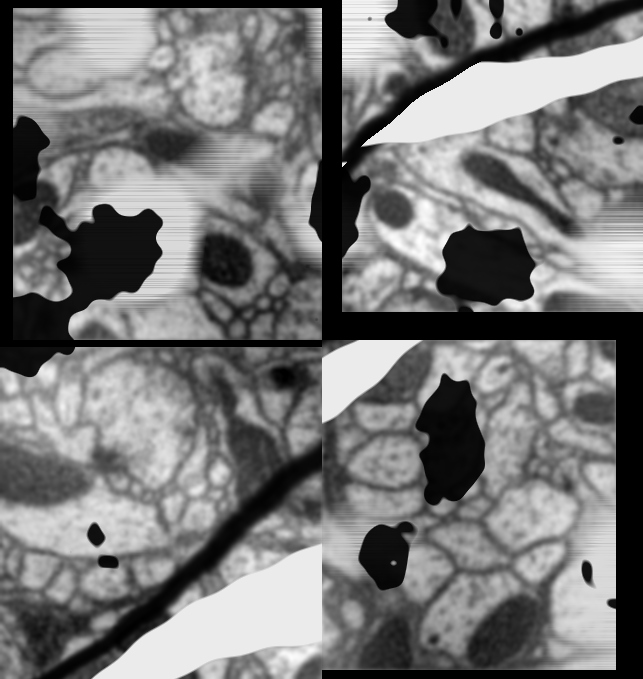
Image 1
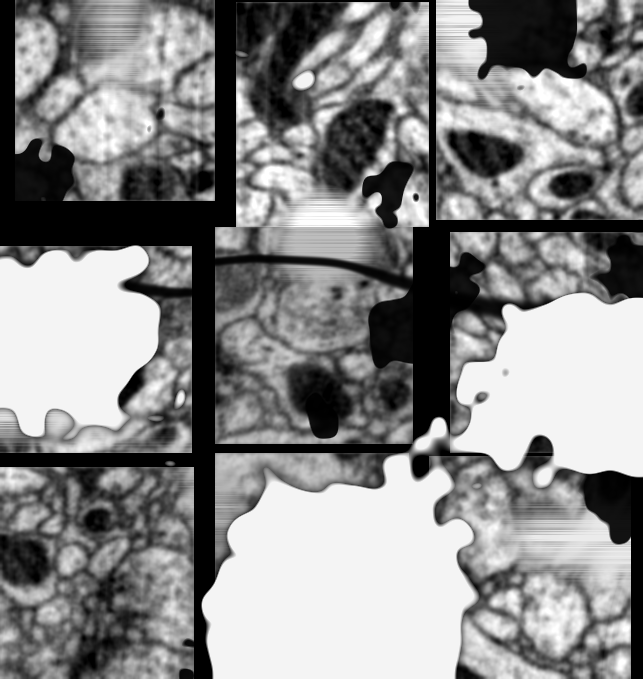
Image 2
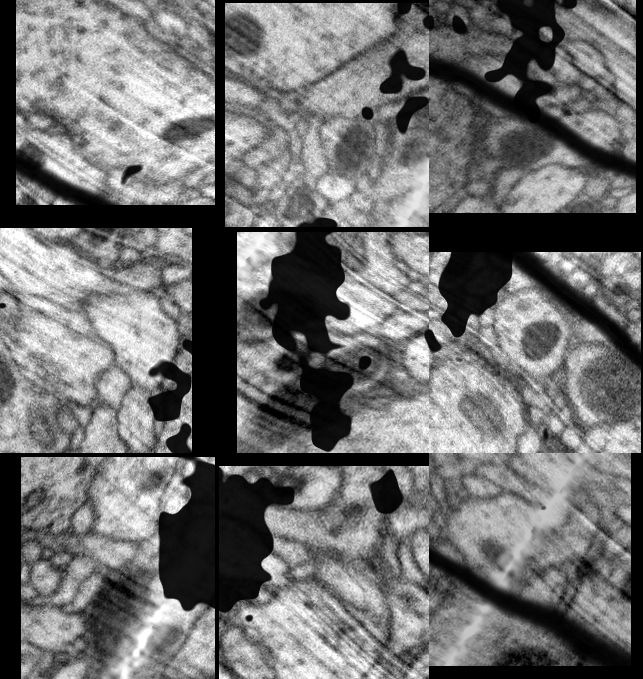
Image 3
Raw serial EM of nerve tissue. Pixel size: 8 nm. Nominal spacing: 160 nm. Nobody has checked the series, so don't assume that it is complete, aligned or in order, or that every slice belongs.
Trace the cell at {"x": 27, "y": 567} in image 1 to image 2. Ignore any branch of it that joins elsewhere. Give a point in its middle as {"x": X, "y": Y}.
{"x": 242, "y": 409}

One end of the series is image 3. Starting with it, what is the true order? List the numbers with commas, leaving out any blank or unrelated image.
3, 2, 1

